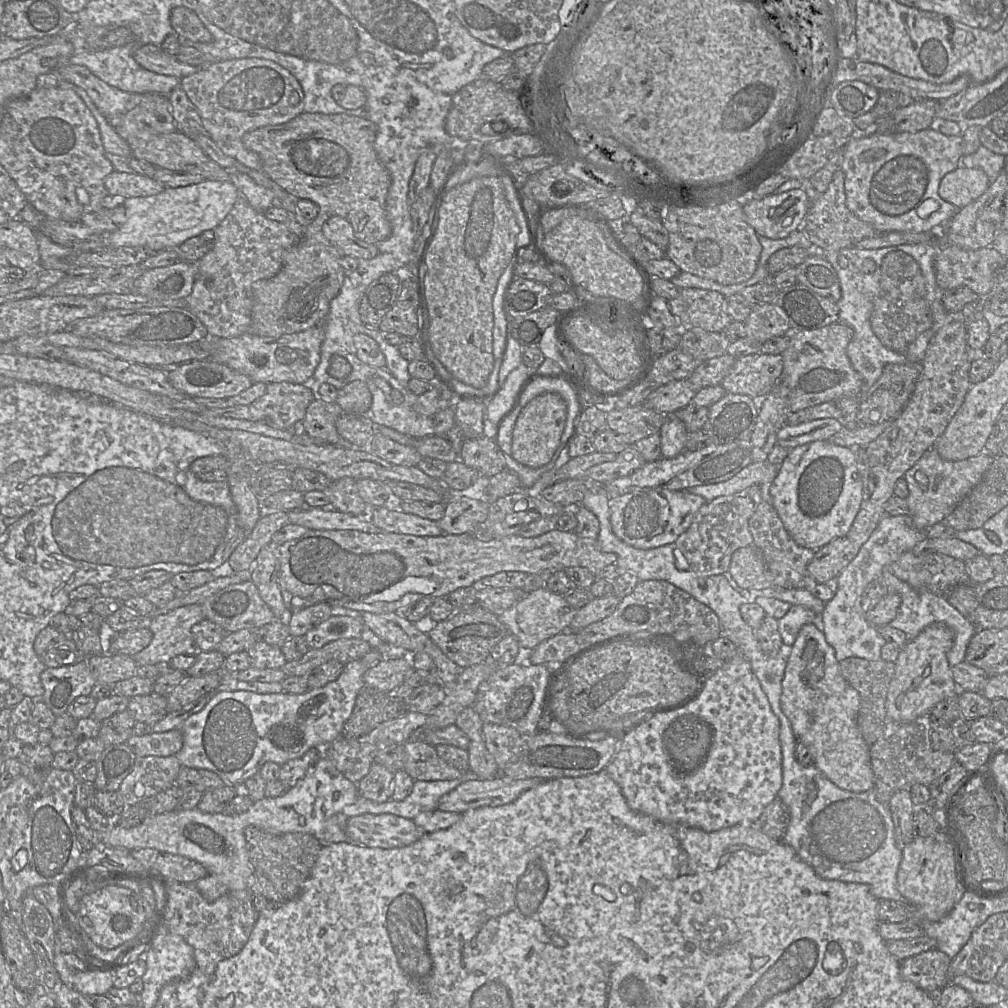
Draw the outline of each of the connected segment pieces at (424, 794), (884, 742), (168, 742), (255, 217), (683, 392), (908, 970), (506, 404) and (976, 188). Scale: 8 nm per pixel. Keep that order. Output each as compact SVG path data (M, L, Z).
M475 775L445 781L414 781L411 793L402 801L388 800L383 803L376 803L361 796L343 812L349 816L362 814L393 814L412 820L421 812L428 812L438 809L438 803L442 796L449 793L463 781L477 780Z
M849 657L839 662L845 680L860 694L858 726L868 746L874 772L874 791L877 799L889 807L892 796L899 790L909 790L915 784L929 786L947 772L955 762L955 752L933 749L930 741L930 714L922 715L911 722L900 723L891 719L886 712L885 702L895 663L869 661Z
M180 728L167 732L151 732L143 736L131 736L126 744L136 757L175 755L183 746L183 736Z
M240 197L236 201L226 218L215 228L214 245L198 261L198 273L193 289L186 298L187 309L204 324L210 337L235 338L249 333L253 305L252 284L279 273L285 251L302 239L304 230L305 226L294 218L286 222L277 222L254 210L244 198Z
M682 379L658 387L643 404L665 415L685 408L695 395L688 380Z
M935 948L901 961L900 973L904 980L930 994L937 994L950 983L951 961L945 953Z
M522 362L507 376L497 392L486 401L485 435L496 438L499 424L513 409L530 372L530 369Z
M960 165L941 179L938 194L962 209L983 195L989 185L988 176L982 169Z

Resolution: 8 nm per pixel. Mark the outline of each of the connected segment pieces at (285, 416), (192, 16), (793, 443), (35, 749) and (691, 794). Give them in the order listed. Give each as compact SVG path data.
M277 382L267 384L266 392L250 407L260 412L260 420L281 430L291 430L305 417L308 405L315 399L309 384Z
M179 6L172 10L171 25L179 38L201 43L209 43L213 40L212 34L197 14L186 7Z
M836 418L818 419L795 426L784 425L777 434L777 444L791 450L814 441L828 440L843 427Z
M38 744L22 747L18 756L21 775L36 786L41 786L52 769L53 753L49 746Z
M737 651L724 666L709 677L705 677L697 696L682 708L660 712L620 736L617 752L602 771L619 786L628 805L636 812L661 822L698 828L712 832L739 824L753 824L765 807L776 797L783 782L782 751L780 744L780 721L773 713L760 682L752 671L749 661Z

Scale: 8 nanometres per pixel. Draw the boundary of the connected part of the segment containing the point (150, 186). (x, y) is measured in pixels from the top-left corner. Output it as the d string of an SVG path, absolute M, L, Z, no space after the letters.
M113 171L104 180L112 197L147 197L161 193L165 187L154 179L129 172Z

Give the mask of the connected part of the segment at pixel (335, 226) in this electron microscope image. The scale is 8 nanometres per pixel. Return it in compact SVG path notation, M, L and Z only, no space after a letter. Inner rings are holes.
M333 216L322 227L324 236L340 251L341 256L358 259L372 259L378 254L376 244L369 244L358 239L352 225L340 216Z

